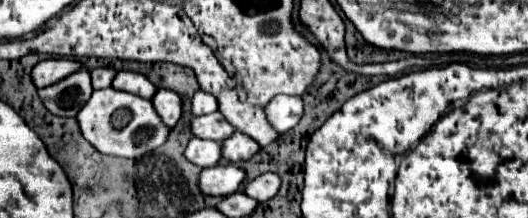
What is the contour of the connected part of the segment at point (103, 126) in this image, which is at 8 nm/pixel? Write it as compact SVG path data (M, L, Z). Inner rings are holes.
M114 87L94 91L90 101L82 107L76 119L80 123L84 139L92 143L100 153L114 157L130 157L130 159L142 157L144 153L158 149L158 145L164 145L170 133L170 127L166 127L164 121L158 117L150 99L142 99L138 95L118 91Z

